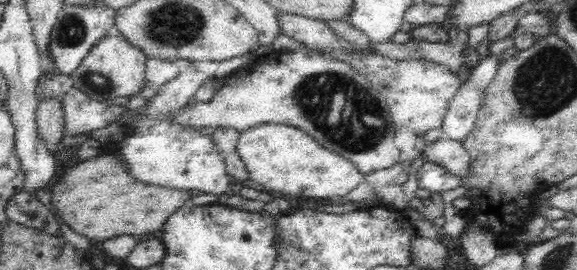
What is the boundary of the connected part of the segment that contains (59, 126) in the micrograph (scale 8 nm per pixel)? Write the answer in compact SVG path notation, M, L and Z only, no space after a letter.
M53 98L37 104L38 135L41 135L41 139L45 141L45 146L53 153L60 150L58 142L65 134L65 117L62 106L61 102L55 101Z

